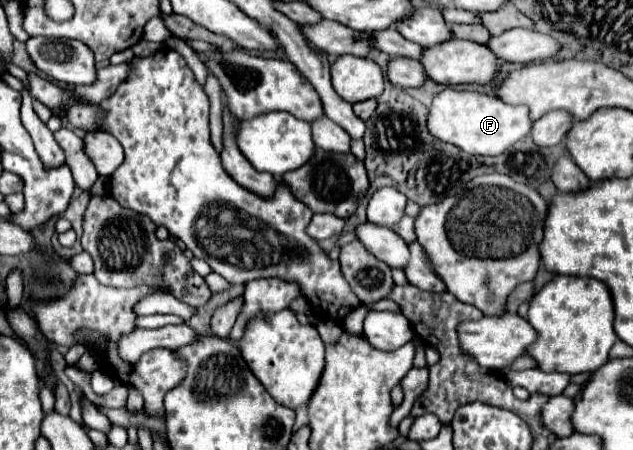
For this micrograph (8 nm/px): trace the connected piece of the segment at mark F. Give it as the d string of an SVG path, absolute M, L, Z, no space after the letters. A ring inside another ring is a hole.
M445 89L433 99L427 125L431 135L445 143L457 145L471 155L501 155L507 147L531 133L533 121L527 107L503 103L497 95Z

